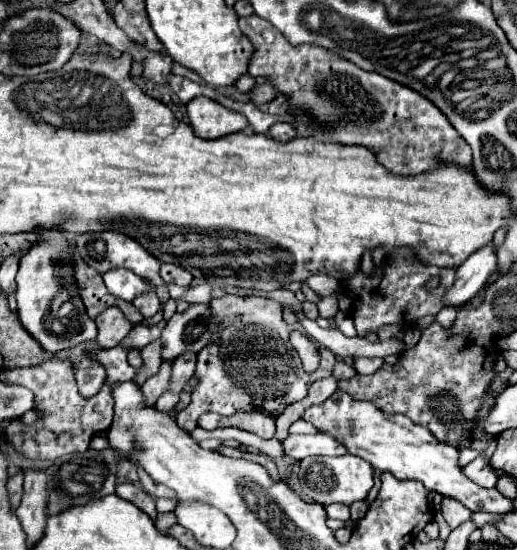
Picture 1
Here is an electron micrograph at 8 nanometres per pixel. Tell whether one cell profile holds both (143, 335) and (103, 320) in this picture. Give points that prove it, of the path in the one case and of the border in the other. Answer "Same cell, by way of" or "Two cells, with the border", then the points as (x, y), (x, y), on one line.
Two cells, with the border (120, 345), (120, 343), (129, 335), (129, 332), (131, 332), (131, 330), (134, 328), (134, 325)

